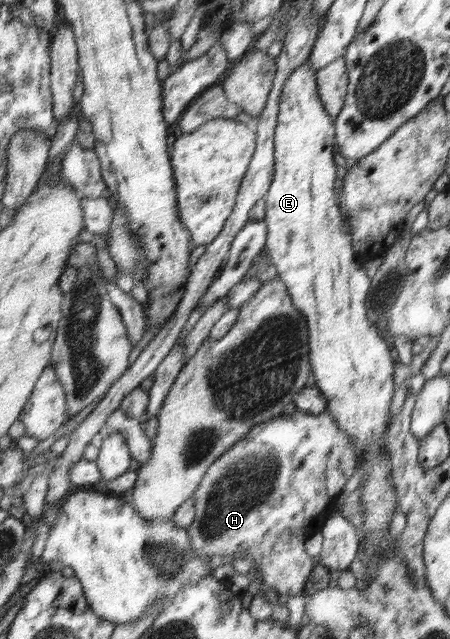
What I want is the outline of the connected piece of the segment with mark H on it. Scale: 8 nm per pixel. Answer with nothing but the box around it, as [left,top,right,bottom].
[187,410,357,597]

